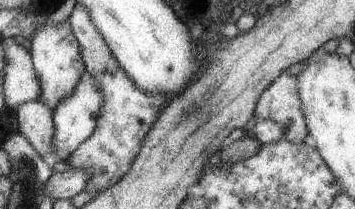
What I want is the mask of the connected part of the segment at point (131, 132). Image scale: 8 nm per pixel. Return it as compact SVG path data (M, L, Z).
M117 65L110 72L99 76L103 93L103 106L99 113L97 128L65 159L75 170L89 174L84 191L100 193L118 183L128 171L141 150L146 134L152 129L159 113L166 107L168 97L164 94L146 93Z

